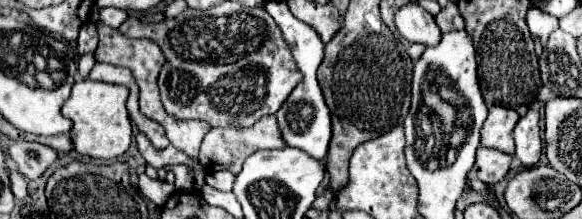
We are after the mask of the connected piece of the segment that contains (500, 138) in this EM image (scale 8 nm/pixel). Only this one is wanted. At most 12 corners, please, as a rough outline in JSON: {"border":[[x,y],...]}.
{"border":[[491,106],[481,144],[513,156],[519,114]]}

